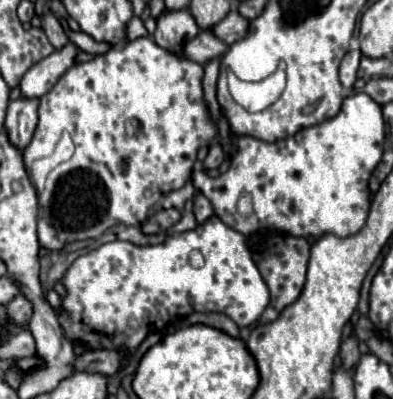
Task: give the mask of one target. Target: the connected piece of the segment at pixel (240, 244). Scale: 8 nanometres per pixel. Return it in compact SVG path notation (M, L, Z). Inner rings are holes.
M213 215L207 223L203 223L203 227L197 225L193 231L167 237L161 245L137 247L125 241L105 243L99 249L75 259L65 273L63 285L67 289L67 297L63 299L65 305L63 313L59 315L59 323L63 323L67 339L81 341L87 349L125 349L127 353L135 353L139 343L149 333L161 331L167 325L165 319L185 317L194 311L217 311L229 315L239 327L251 325L267 307L269 291L251 259L251 251L245 241L247 237L227 227L219 217Z

